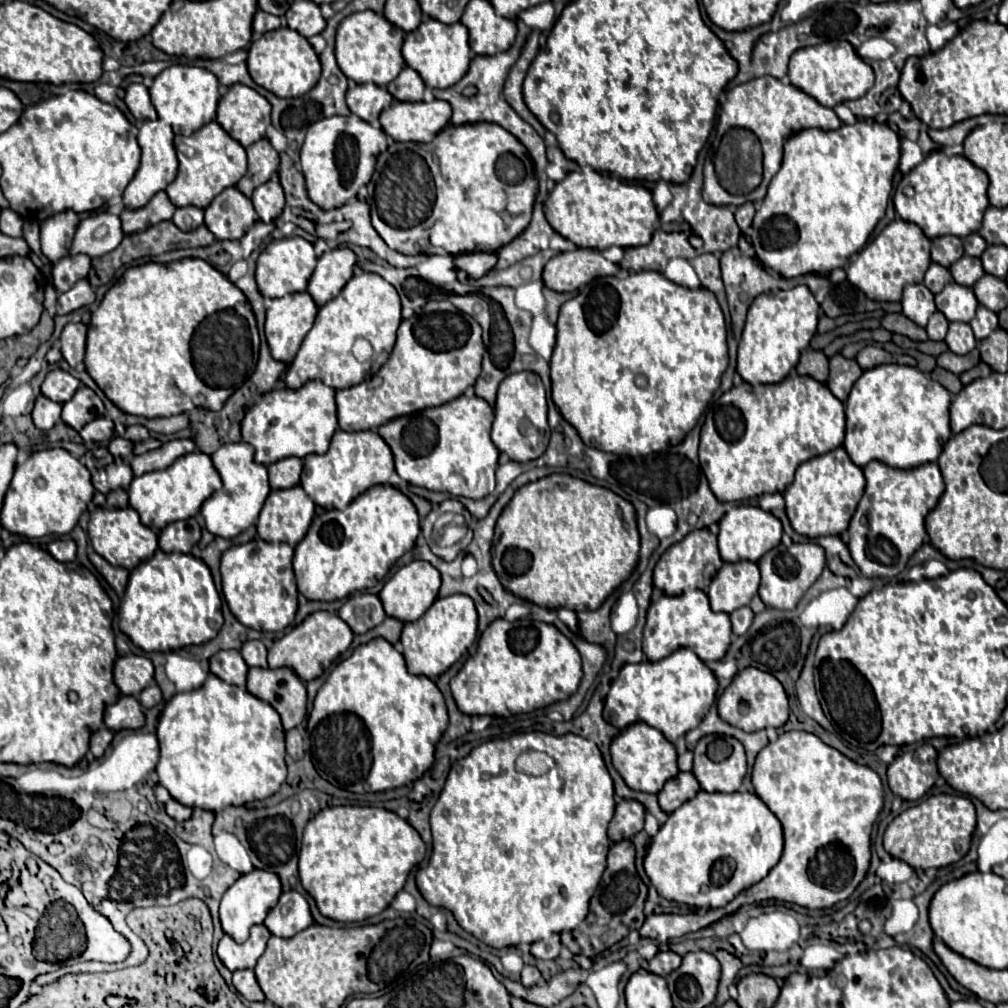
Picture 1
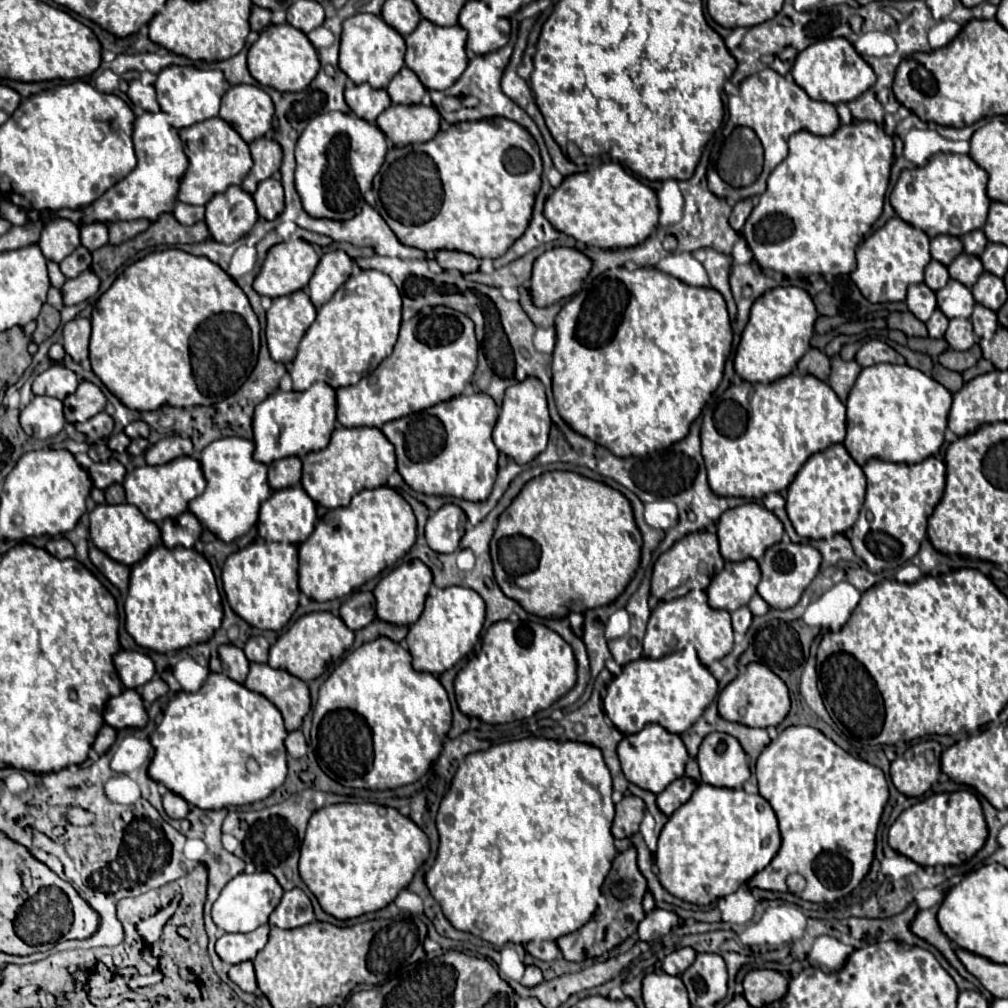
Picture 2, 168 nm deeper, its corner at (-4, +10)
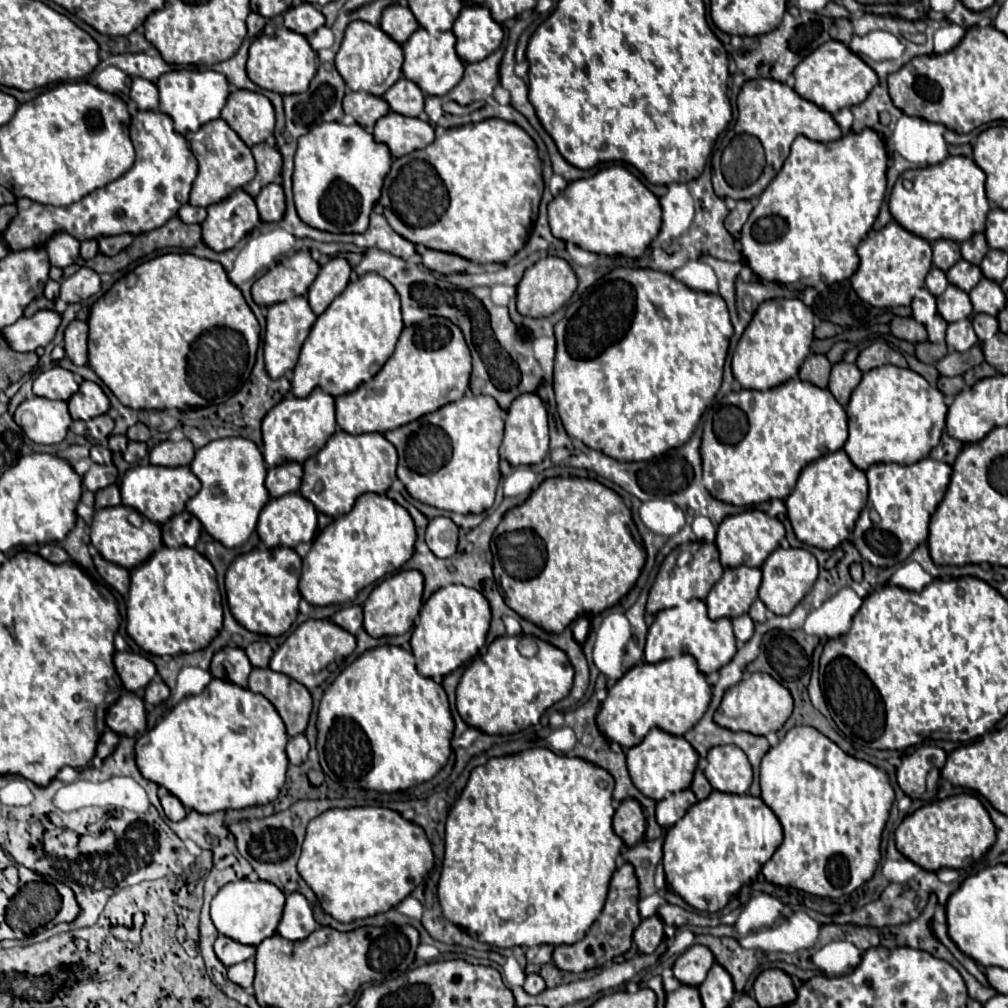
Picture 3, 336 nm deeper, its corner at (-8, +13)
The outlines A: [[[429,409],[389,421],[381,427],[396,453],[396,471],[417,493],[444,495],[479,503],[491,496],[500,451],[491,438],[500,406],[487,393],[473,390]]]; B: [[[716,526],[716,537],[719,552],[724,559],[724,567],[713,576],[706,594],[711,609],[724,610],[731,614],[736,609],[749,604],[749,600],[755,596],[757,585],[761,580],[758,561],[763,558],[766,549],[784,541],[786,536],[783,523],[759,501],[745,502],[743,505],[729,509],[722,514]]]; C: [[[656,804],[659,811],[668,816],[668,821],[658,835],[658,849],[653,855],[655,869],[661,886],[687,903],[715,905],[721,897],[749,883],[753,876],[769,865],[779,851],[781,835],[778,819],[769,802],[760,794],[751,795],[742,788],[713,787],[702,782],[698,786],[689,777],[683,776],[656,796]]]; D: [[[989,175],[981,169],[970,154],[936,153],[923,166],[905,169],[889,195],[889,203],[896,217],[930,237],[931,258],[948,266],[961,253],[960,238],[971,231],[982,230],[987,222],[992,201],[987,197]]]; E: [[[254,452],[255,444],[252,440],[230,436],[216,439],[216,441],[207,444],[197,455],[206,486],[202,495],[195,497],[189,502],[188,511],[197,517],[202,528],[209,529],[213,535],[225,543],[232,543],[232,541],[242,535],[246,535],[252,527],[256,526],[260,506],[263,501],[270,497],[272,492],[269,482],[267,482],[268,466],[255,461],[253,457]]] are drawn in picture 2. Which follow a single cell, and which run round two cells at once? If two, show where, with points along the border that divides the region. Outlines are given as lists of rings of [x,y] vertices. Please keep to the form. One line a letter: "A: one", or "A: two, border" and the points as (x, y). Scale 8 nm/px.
A: one
B: two, border (724, 562), (747, 558), (752, 558), (757, 562)
C: two, border (697, 785), (688, 799), (668, 816)
D: two, border (930, 238), (939, 234), (950, 234), (959, 238)
E: one

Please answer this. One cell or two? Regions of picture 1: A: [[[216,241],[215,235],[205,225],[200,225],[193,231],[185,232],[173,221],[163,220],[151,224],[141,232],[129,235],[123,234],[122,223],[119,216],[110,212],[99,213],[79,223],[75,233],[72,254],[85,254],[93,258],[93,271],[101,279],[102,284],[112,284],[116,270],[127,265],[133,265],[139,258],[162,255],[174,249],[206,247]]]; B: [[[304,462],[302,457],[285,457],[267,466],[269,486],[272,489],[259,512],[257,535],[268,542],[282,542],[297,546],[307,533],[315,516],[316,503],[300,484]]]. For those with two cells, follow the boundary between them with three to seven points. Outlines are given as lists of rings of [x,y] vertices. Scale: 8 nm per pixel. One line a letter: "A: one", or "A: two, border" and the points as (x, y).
A: two, border (126, 236), (114, 249), (93, 258)
B: two, border (299, 484), (297, 483), (289, 487), (276, 487), (272, 490)

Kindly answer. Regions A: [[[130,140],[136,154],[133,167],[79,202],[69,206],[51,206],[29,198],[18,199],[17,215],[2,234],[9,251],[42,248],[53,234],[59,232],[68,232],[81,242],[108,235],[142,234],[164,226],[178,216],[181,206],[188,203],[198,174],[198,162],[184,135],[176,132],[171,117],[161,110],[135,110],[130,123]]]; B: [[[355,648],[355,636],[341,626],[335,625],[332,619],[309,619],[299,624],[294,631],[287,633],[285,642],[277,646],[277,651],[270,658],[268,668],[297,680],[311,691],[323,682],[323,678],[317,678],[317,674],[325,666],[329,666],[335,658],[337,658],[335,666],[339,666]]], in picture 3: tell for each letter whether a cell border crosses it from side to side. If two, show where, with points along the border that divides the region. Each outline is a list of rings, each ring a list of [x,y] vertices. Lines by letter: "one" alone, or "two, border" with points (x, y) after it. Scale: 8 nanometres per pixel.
A: one
B: one

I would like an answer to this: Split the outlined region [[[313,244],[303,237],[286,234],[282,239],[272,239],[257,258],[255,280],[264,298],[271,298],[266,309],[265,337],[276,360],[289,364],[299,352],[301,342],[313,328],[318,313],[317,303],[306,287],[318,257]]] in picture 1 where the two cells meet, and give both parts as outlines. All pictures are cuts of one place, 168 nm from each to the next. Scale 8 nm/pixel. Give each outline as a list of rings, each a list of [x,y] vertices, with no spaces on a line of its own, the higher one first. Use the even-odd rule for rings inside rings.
[[[286,234],[282,239],[272,239],[257,258],[255,280],[264,298],[279,298],[298,291],[306,291],[307,284],[318,257],[313,244],[303,237]]]
[[[298,291],[279,298],[271,298],[266,309],[265,337],[276,360],[289,364],[299,352],[301,342],[310,329],[313,328],[318,313],[317,303],[306,291]]]

